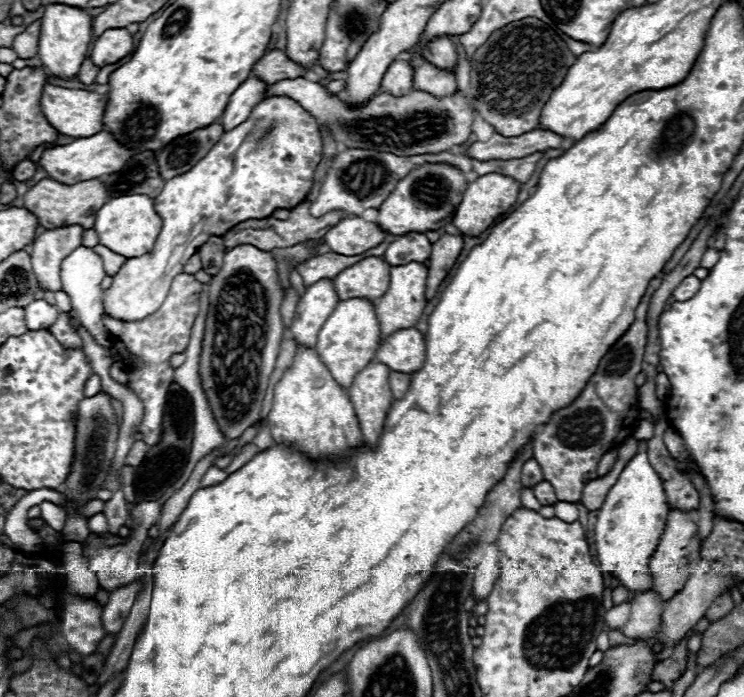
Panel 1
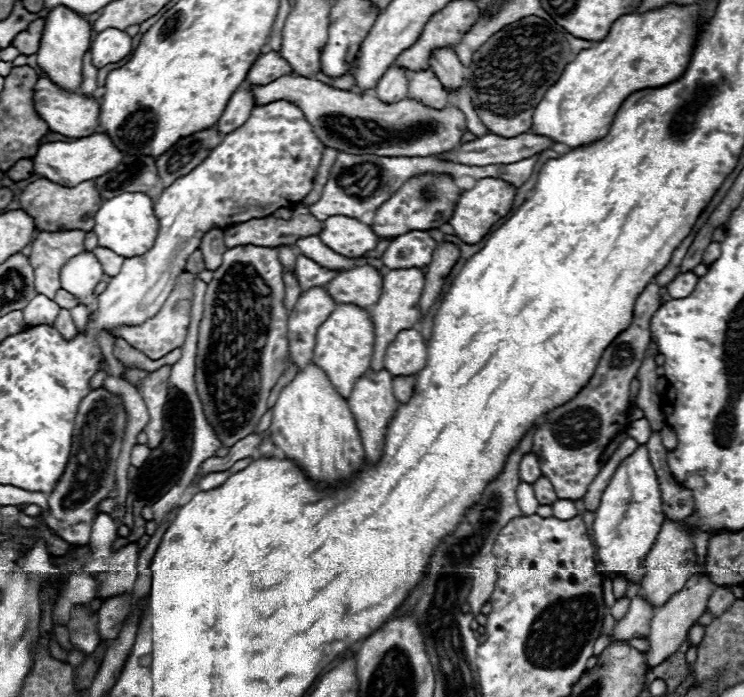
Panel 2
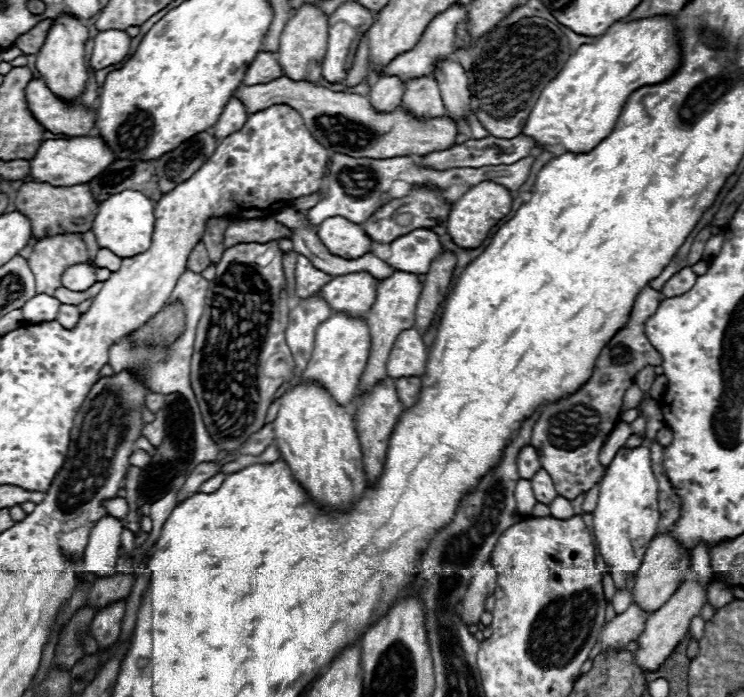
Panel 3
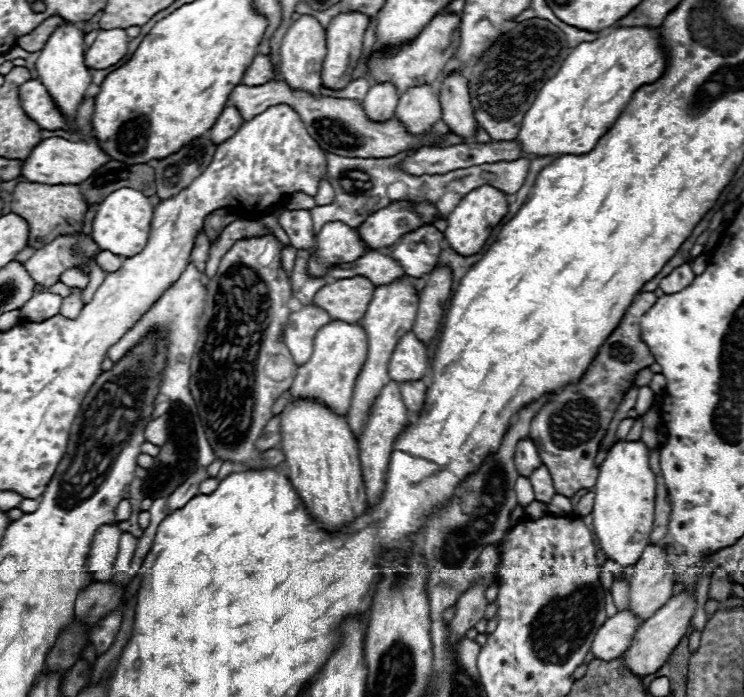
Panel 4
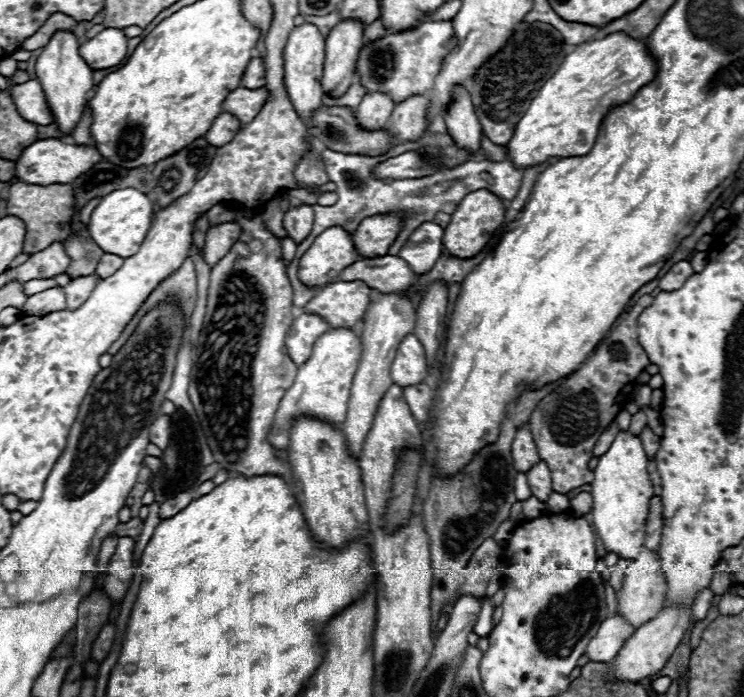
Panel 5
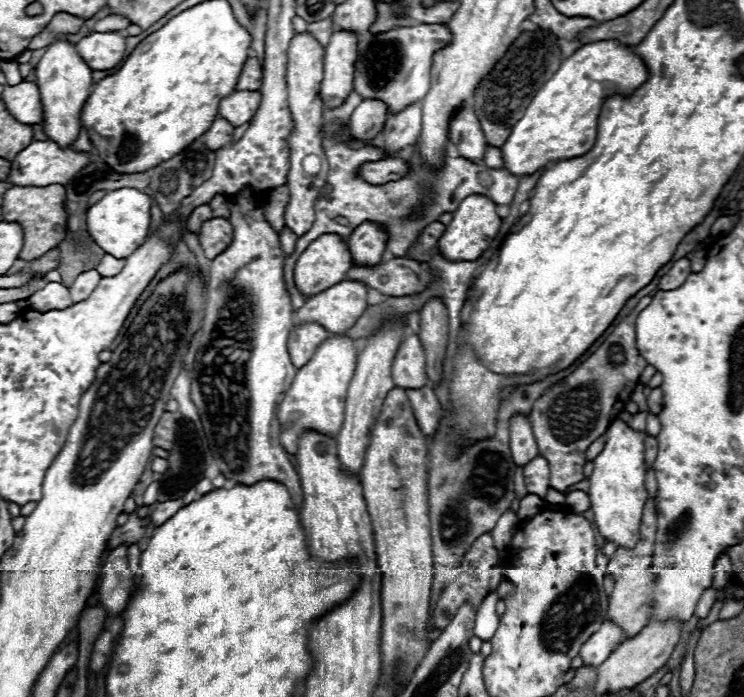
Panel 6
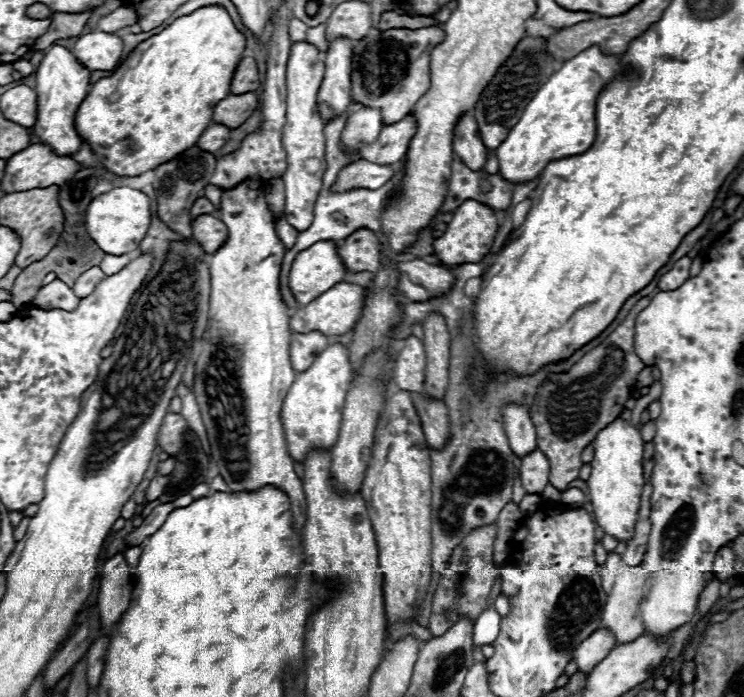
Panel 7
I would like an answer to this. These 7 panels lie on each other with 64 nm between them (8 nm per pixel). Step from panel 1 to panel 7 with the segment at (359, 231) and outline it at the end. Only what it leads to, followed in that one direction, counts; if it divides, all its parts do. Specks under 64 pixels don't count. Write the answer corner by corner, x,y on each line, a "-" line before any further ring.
322,240
298,252
290,268
288,288
298,306
306,306
306,302
318,298
322,290
342,282
344,276
346,268
336,252
336,244
332,240

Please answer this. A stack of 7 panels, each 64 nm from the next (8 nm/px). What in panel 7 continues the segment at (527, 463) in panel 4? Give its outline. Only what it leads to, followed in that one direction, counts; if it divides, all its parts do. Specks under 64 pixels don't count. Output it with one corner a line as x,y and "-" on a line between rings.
522,404
502,406
502,426
506,430
510,448
516,456
526,456
536,448
536,430
530,412

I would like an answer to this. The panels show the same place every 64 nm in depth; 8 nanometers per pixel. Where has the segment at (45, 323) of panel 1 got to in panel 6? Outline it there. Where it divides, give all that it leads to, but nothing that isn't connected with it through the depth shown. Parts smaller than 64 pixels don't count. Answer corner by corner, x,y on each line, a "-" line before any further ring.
50,282
42,290
34,292
28,298
28,306
38,312
48,312
48,310
64,310
72,306
70,290
60,284
60,282

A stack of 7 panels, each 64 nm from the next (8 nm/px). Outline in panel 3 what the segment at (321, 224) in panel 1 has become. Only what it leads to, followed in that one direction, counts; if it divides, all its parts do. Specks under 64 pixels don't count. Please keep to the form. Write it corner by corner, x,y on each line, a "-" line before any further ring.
254,218
254,220
234,220
224,232
224,248
240,242
270,242
290,236
290,232
278,224
274,218

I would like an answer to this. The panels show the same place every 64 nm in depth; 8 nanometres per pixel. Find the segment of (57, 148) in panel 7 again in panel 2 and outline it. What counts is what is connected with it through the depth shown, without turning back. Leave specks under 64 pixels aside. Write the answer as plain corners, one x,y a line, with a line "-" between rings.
64,6
54,8
50,12
50,16
46,18
44,36
42,36
40,48
36,52
40,70
60,90
76,92
82,84
82,58
84,58
86,50
90,48
90,42
92,42
92,26
86,22
84,16
80,16
74,10
64,8

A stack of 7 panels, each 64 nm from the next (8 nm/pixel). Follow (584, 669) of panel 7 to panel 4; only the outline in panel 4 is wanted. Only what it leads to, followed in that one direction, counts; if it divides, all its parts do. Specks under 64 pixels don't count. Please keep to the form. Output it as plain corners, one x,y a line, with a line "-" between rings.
628,610
618,612
616,616
608,618
600,626
600,630
590,646
590,652
594,654
594,658
606,660
606,662
622,656
622,652
630,646
638,626
640,626
640,622
638,622
638,618
634,618
632,612
628,612

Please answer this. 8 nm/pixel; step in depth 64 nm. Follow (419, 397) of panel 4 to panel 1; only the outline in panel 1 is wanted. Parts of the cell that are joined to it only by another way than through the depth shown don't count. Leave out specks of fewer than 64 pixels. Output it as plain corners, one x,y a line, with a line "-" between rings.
390,372
390,390
394,398
402,398
402,394
406,394
408,388
410,388
410,374

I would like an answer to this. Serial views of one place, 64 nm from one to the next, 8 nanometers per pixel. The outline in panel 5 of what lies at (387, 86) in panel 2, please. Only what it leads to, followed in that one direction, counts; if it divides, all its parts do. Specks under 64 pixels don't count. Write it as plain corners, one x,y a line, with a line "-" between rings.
366,94
360,106
356,108
358,122
366,126
366,130
382,130
394,110
394,102
386,94

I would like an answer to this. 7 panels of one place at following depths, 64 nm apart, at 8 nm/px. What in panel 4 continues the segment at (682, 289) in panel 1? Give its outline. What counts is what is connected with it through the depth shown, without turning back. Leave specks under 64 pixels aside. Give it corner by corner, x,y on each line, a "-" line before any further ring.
682,264
682,266
674,268
666,278
662,278
662,282
660,282
660,290
662,290
664,294
680,292
680,290
686,288
692,280
694,280
694,272
692,272
690,264

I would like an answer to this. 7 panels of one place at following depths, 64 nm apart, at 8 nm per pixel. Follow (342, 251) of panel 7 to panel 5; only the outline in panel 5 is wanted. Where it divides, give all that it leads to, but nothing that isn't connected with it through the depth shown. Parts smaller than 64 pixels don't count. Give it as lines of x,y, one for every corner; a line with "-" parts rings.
394,214
370,216
362,220
356,232
352,234
358,256
378,258
378,254
386,254
398,230
400,230
400,216

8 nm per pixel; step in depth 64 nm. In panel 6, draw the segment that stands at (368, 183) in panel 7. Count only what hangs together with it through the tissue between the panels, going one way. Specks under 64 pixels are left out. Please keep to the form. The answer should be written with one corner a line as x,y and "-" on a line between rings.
386,158
386,160
378,160
378,162
366,162
358,168
358,174
362,174
362,178
366,178
366,182
370,182
374,186
386,184
390,180
398,180
406,172
408,172
408,166
400,158

